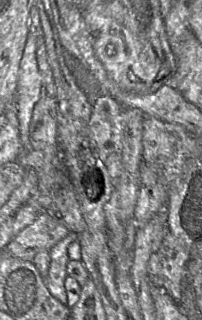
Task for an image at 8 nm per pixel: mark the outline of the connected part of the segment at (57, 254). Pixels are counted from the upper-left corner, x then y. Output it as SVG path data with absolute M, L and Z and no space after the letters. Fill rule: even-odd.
M69 233L63 240L53 246L49 251L50 266L44 277L46 286L50 293L61 303L67 304L67 293L64 282L67 278L67 264L70 261L68 246L77 240L77 235Z

